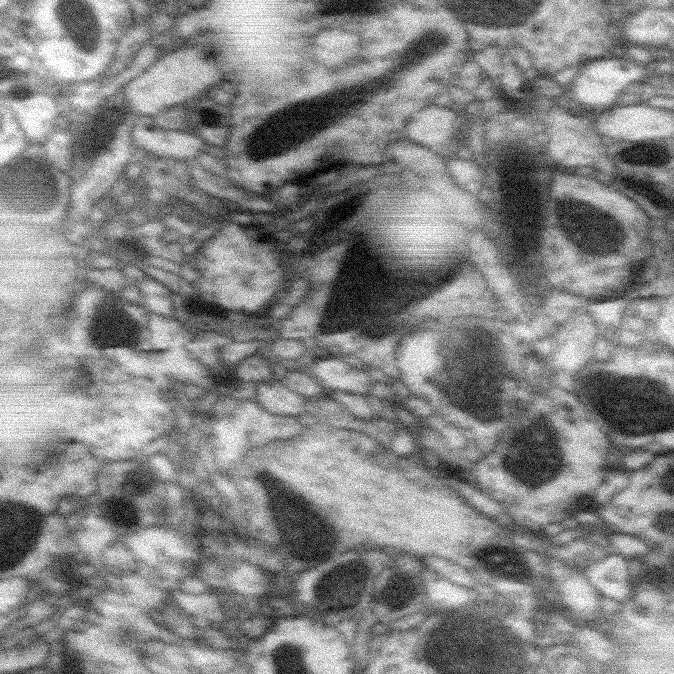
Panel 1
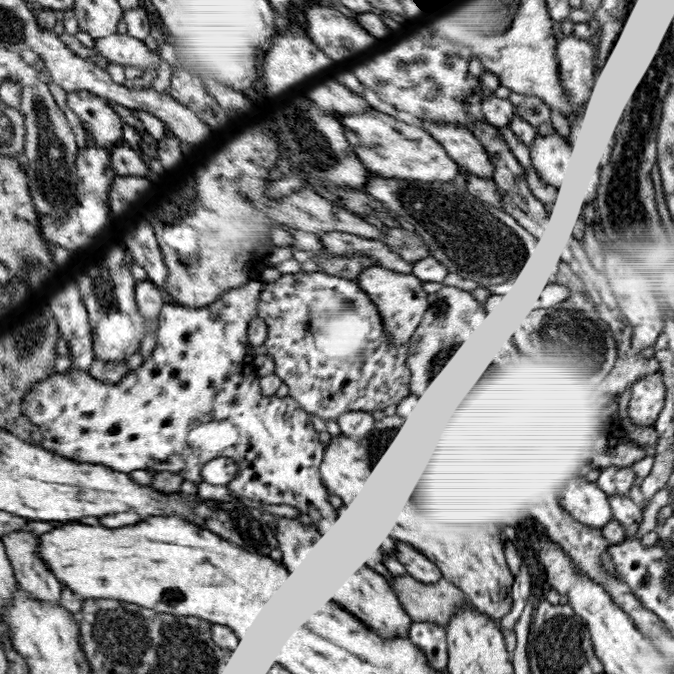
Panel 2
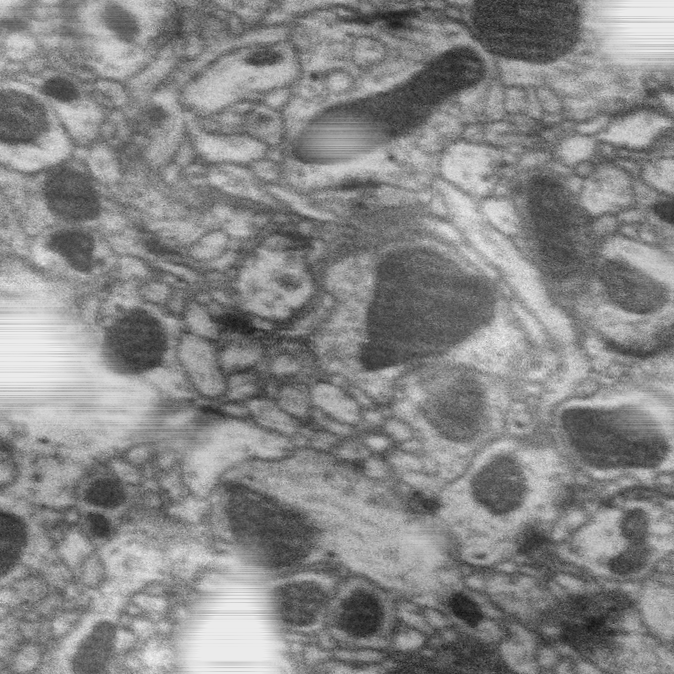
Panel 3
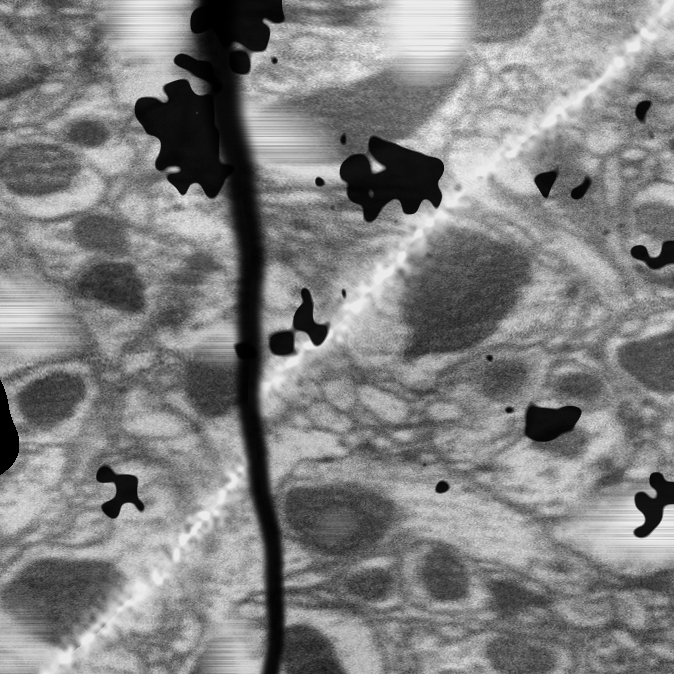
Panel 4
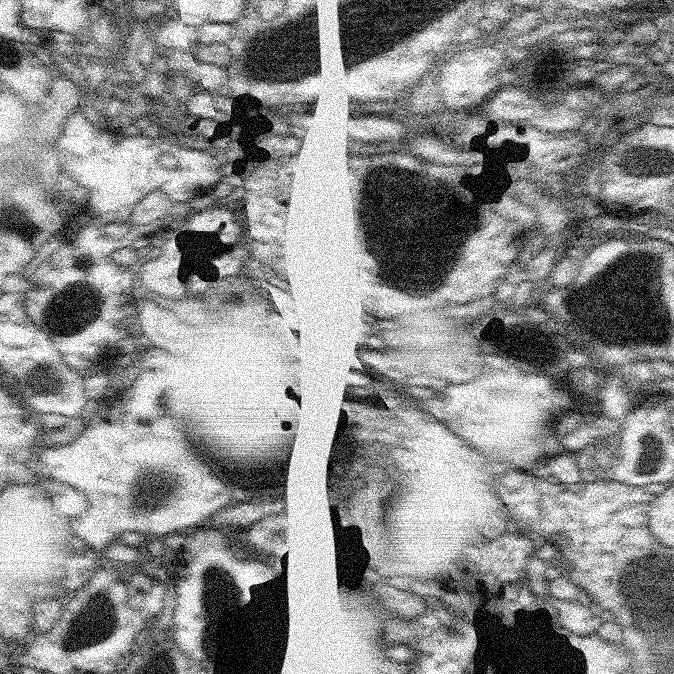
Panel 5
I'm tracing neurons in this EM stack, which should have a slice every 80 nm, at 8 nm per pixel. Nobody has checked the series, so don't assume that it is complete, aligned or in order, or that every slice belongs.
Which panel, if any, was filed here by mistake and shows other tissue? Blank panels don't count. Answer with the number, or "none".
2

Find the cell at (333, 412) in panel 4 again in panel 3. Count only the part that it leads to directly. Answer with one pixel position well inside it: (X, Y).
(265, 412)

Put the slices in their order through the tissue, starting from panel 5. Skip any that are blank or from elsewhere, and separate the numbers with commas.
5, 4, 3, 1

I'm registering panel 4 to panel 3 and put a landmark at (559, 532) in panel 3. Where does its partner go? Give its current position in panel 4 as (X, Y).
(638, 470)

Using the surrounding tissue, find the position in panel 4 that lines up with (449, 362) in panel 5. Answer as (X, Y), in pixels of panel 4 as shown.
(498, 423)

